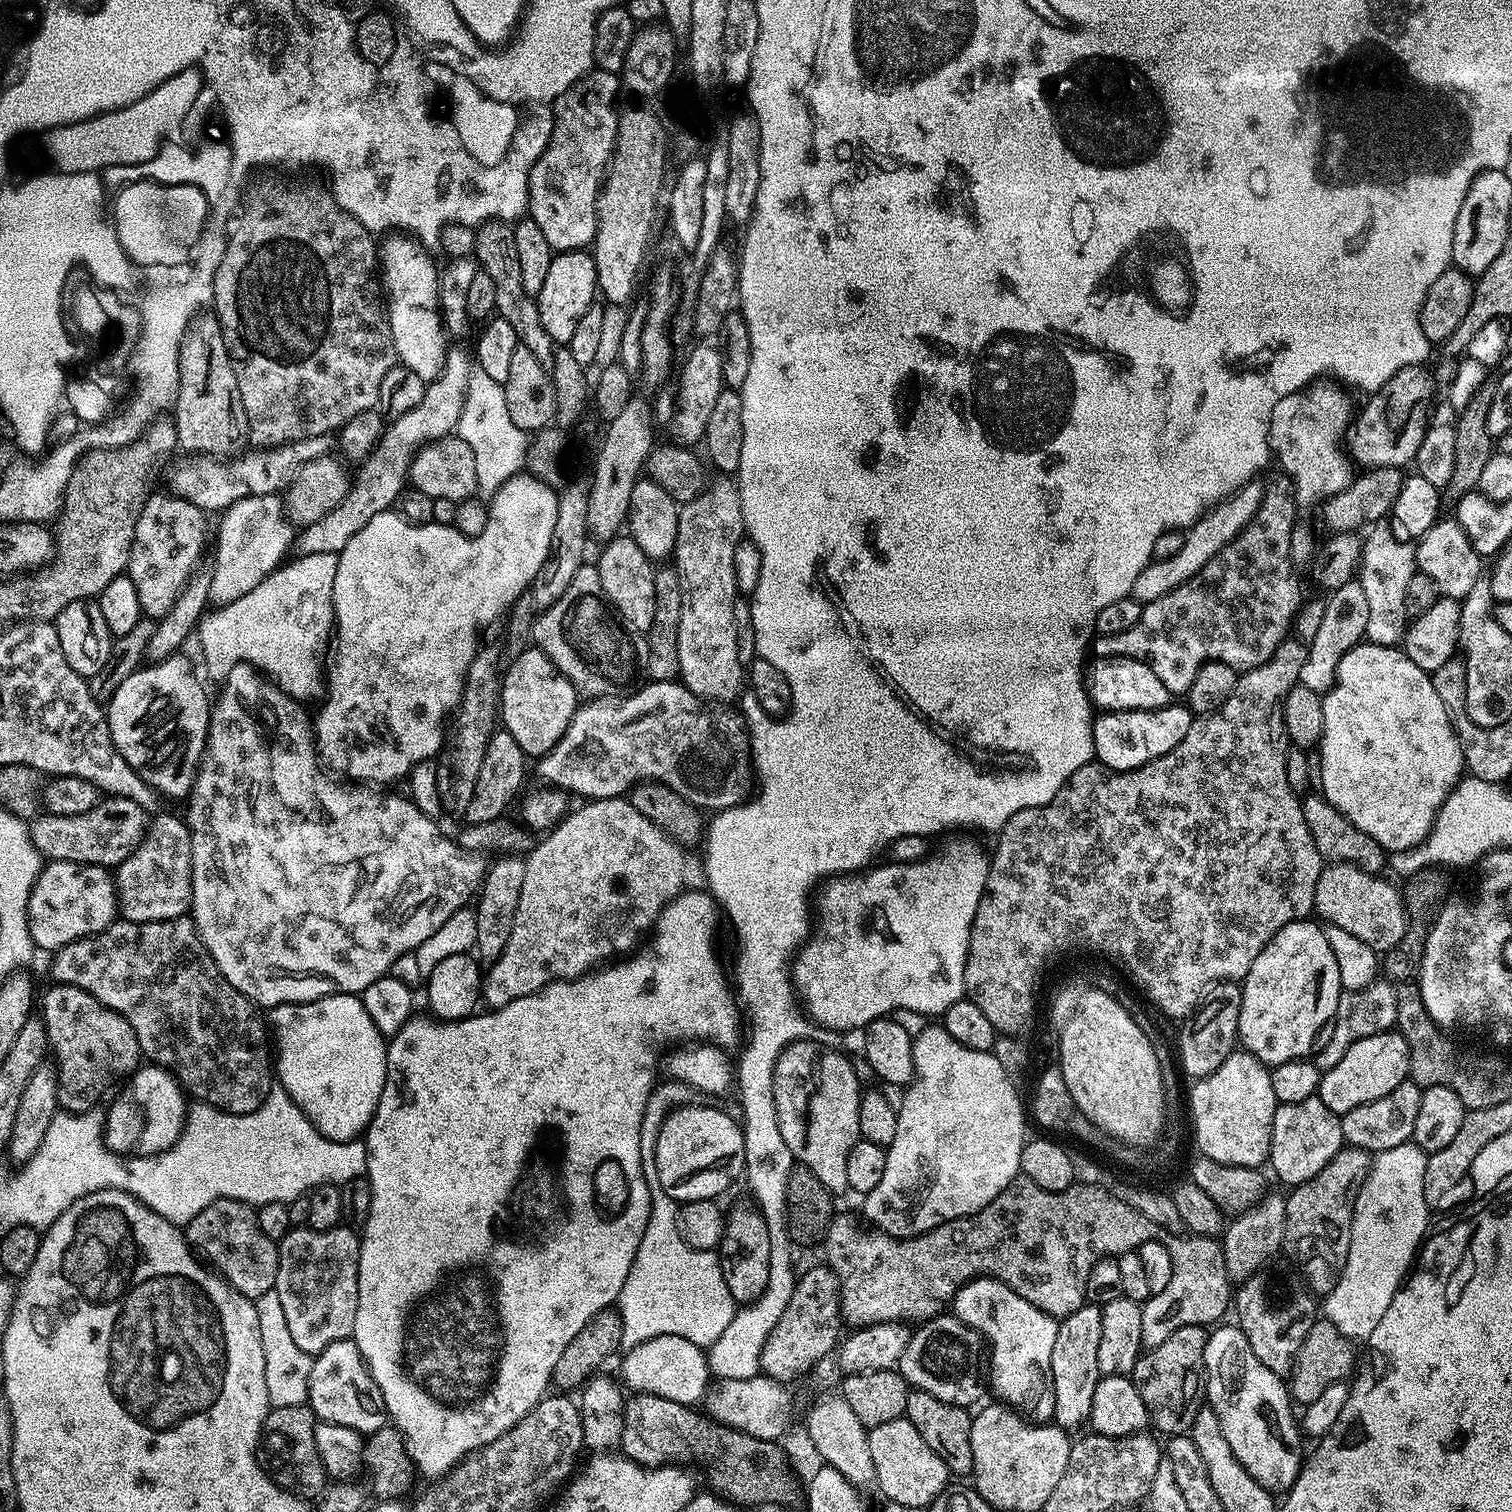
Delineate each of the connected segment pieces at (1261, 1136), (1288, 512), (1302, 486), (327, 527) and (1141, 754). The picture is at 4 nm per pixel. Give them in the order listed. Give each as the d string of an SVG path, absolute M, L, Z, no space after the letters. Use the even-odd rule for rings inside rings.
M1237 1050L1214 1070L1214 1074L1204 1076L1195 1081L1192 1088L1192 1106L1190 1102L1190 1124L1196 1127L1196 1144L1203 1155L1209 1156L1214 1162L1260 1168L1267 1161L1270 1150L1270 1130L1276 1113L1276 1099L1272 1085L1272 1073L1269 1065L1263 1064L1251 1052Z
M1268 488L1263 493L1261 504L1254 513L1253 518L1233 540L1226 544L1222 551L1214 554L1212 558L1204 566L1200 572L1194 574L1186 582L1182 582L1173 592L1166 594L1164 597L1158 598L1156 601L1143 605L1140 610L1140 620L1134 622L1134 626L1130 626L1130 630L1122 630L1122 634L1114 634L1113 636L1096 636L1090 645L1090 652L1093 657L1101 656L1125 656L1131 660L1137 660L1143 664L1148 664L1154 670L1154 674L1158 674L1158 679L1162 682L1162 686L1166 686L1166 690L1173 697L1183 697L1190 690L1190 682L1194 682L1194 674L1198 674L1198 670L1203 664L1209 664L1210 661L1222 662L1226 666L1236 669L1237 673L1249 672L1251 668L1262 666L1262 662L1266 662L1274 654L1282 641L1289 639L1290 633L1293 631L1296 623L1296 613L1302 607L1302 599L1300 600L1300 584L1294 577L1288 573L1290 569L1289 552L1292 547L1292 529L1294 527L1294 519L1292 520L1292 512L1294 513L1294 504L1291 499L1283 500L1280 497L1280 492L1276 488Z
M1320 378L1304 388L1299 388L1296 392L1286 394L1270 414L1268 446L1275 463L1277 460L1292 479L1292 488L1296 491L1294 504L1299 511L1301 508L1302 511L1308 512L1315 504L1323 505L1332 496L1337 496L1338 493L1346 490L1354 479L1354 471L1352 472L1354 464L1346 451L1346 437L1354 420L1352 400L1348 397L1347 387L1339 388L1339 383L1331 384L1328 380L1331 379Z
M449 355L444 363L444 371L424 389L422 402L410 410L410 414L402 414L391 421L392 424L383 431L379 443L368 459L363 461L361 470L351 481L346 498L330 514L318 518L318 522L299 529L294 540L296 556L306 554L339 553L378 514L389 511L399 501L401 492L406 487L410 476L412 458L430 440L447 436L453 431L462 414L464 398L468 390L468 370L470 360L464 356Z
M1169 702L1165 708L1149 712L1106 712L1097 715L1090 724L1095 759L1116 772L1125 772L1154 758L1162 758L1162 754L1170 754L1170 750L1186 738L1186 730L1190 730L1193 719L1192 709L1180 702Z

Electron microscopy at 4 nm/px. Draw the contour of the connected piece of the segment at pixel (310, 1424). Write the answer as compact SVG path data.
M307 1404L272 1408L264 1420L262 1460L268 1475L281 1488L305 1498L323 1493L330 1480L327 1470L322 1466L322 1458L318 1454L318 1442L314 1442L317 1423L316 1415Z

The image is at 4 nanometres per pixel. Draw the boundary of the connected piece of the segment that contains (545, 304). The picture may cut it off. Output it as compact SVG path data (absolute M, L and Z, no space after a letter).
M577 250L574 252L562 252L553 255L550 262L550 270L546 274L546 283L542 290L535 297L538 314L541 315L542 326L546 328L546 334L558 345L569 344L577 329L578 320L582 318L587 308L597 299L598 289L596 287L596 259L592 256L591 251Z

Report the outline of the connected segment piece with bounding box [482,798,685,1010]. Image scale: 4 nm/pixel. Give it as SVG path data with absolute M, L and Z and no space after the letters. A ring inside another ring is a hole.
M613 798L610 800L589 799L587 802L581 804L584 805L582 805L581 808L577 810L577 812L575 812L575 810L569 811L567 815L564 816L564 818L560 820L560 822L556 824L556 826L547 833L547 835L544 836L546 837L545 840L542 841L541 844L538 845L536 849L534 849L535 847L533 847L531 851L527 853L526 859L524 860L525 873L523 875L522 892L519 895L518 906L514 913L514 924L511 927L510 938L507 939L505 949L502 950L501 956L491 961L490 966L492 966L492 969L490 969L489 972L487 969L486 975L483 977L482 980L482 1000L485 1005L488 1003L487 1007L489 1009L495 1010L501 1008L502 1006L506 1006L510 1002L514 1002L518 998L526 998L530 994L534 994L538 990L542 990L544 987L546 987L547 984L552 983L552 981L554 980L568 980L578 976L583 976L584 973L593 971L593 969L595 969L597 966L603 965L605 962L611 961L613 958L619 957L621 954L631 953L633 949L635 949L637 945L641 943L640 935L642 935L644 931L645 931L644 932L645 935L645 933L647 933L649 929L651 929L653 925L655 925L657 917L660 916L660 911L665 907L665 905L669 903L669 901L673 899L673 897L680 895L682 889L685 887L684 884L685 849L681 847L681 845L677 844L676 841L670 839L670 837L665 832L663 832L662 830L658 830L658 826L654 826L654 822L650 822L650 818L646 818L638 810L634 810L634 806L632 805L631 799L628 798Z

